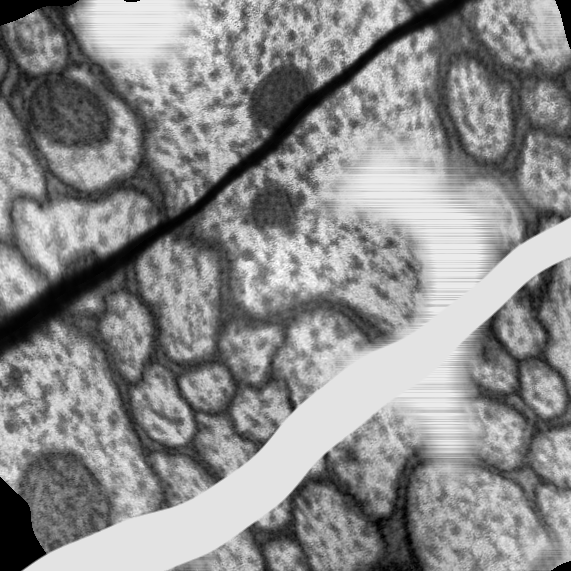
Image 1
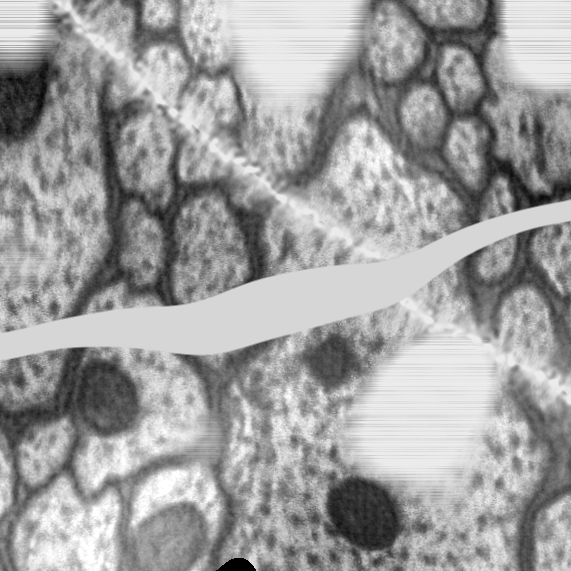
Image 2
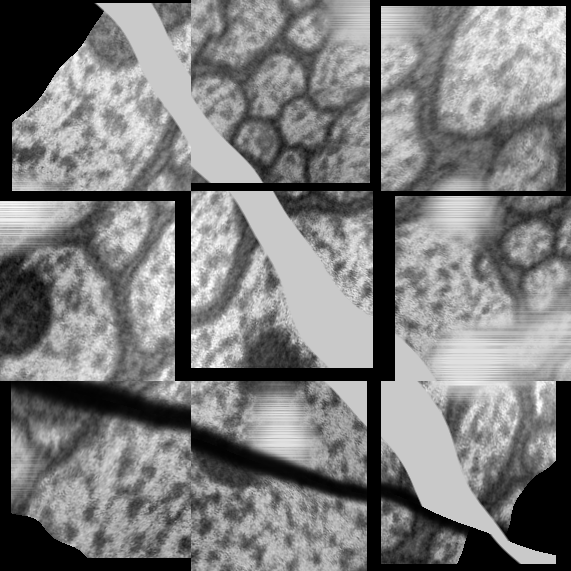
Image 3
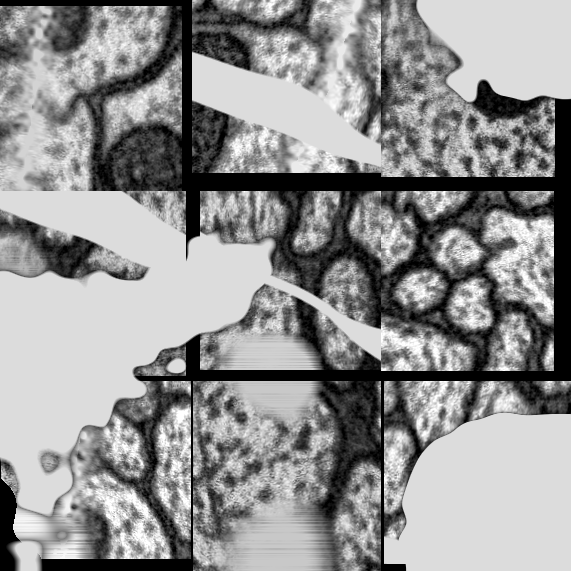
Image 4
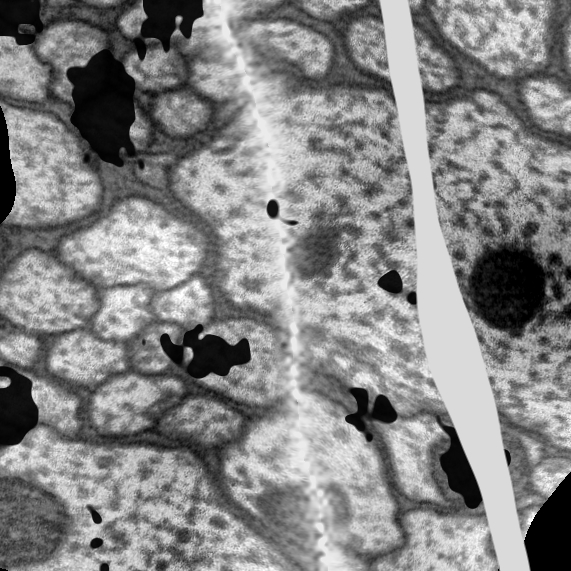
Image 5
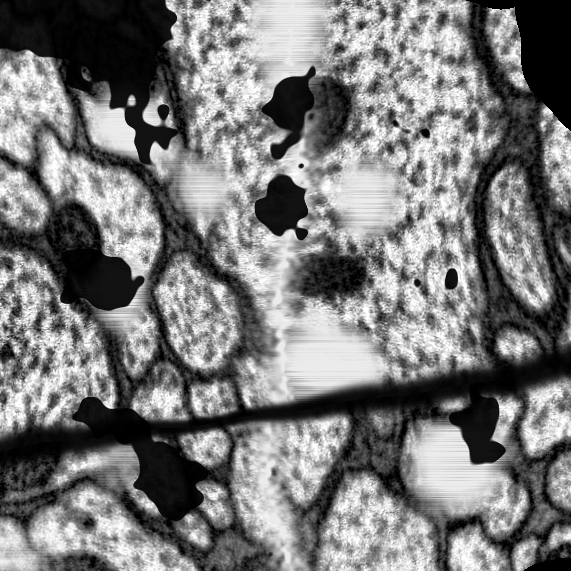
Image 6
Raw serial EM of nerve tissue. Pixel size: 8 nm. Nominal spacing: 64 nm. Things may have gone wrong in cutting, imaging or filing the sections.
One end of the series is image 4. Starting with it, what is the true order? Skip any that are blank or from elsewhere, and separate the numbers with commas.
4, 6, 3, 5, 2, 1

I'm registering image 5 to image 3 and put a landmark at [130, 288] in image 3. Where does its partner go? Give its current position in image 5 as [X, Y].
[251, 403]

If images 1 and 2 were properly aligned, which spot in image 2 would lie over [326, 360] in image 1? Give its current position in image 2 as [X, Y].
[281, 117]

